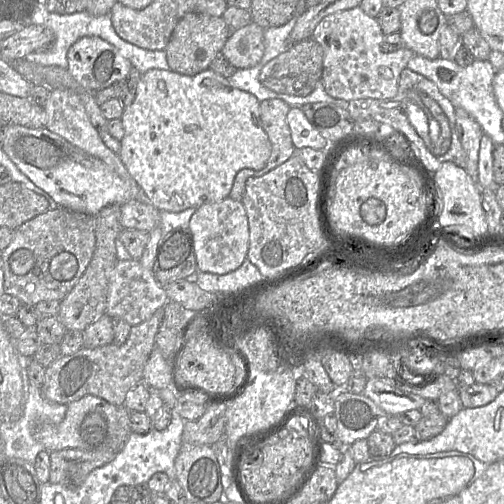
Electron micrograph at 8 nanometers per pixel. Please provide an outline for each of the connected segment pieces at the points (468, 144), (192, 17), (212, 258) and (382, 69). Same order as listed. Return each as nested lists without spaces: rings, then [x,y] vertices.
[[[455,109],[456,131],[466,152],[466,172],[477,183],[478,153],[483,130],[479,123],[464,109]]]
[[[186,13],[176,24],[165,48],[171,71],[182,75],[196,75],[209,68],[214,57],[222,50],[230,36],[230,27],[222,16],[214,17],[201,13]]]
[[[227,197],[220,202],[203,204],[191,216],[188,228],[193,237],[198,271],[227,274],[239,268],[247,258],[249,225],[242,201]]]
[[[360,6],[331,14],[322,19],[312,38],[323,50],[322,82],[328,95],[347,102],[356,99],[387,100],[395,97],[401,72],[417,56],[403,47],[386,53],[381,49],[384,34],[376,18],[364,13]]]

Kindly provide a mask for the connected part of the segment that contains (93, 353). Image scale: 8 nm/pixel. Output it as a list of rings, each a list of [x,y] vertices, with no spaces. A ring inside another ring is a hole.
[[[161,307],[148,320],[132,326],[127,340],[121,345],[82,347],[74,354],[60,356],[45,369],[44,382],[40,387],[43,396],[55,403],[69,404],[92,395],[116,407],[123,406],[127,392],[142,382],[143,370],[155,347],[163,316],[164,308]]]

